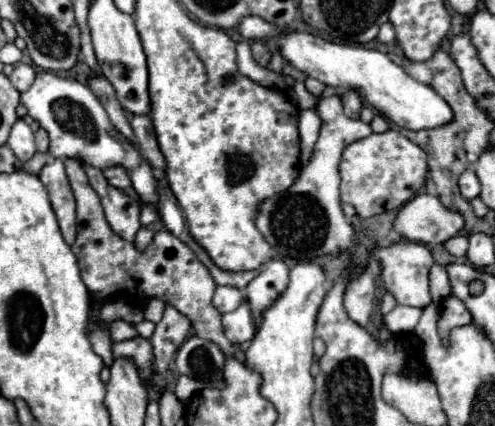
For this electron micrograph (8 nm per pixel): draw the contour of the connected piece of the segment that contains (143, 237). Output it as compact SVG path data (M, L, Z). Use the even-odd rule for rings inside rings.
M140 228L138 234L136 234L136 238L134 238L136 248L138 248L138 250L144 250L144 248L152 242L152 236L154 236L154 232L152 232L150 228Z

